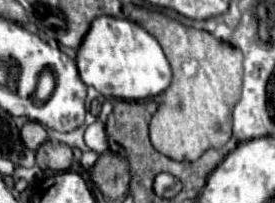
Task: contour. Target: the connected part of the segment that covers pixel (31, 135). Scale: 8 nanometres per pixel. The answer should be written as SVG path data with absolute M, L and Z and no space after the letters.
M28 121L22 129L20 129L20 141L24 147L28 149L36 149L40 143L44 143L48 139L44 127L36 121Z

